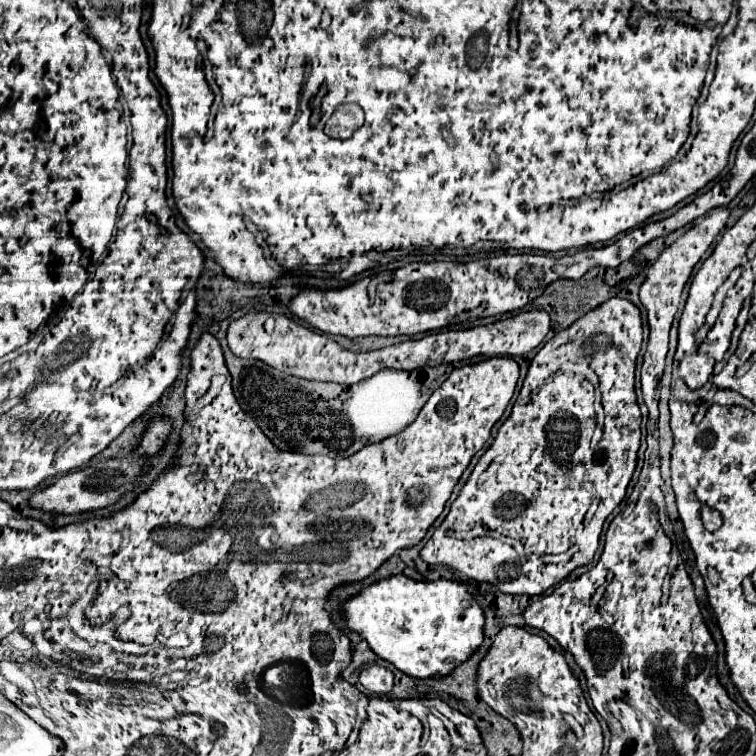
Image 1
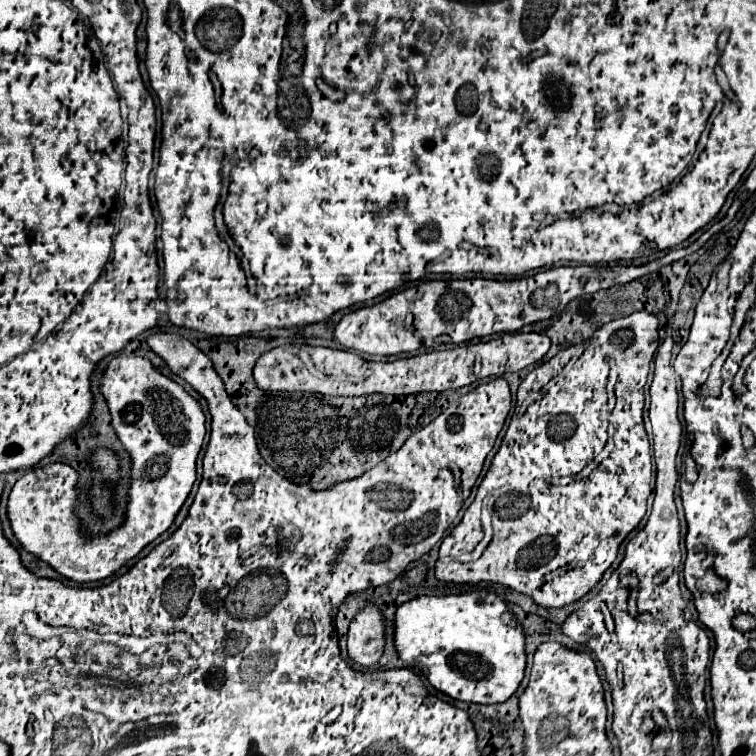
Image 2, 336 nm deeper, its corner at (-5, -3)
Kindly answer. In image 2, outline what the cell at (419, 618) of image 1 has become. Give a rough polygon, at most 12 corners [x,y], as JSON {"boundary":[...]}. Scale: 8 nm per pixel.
{"boundary":[[491,592],[417,596],[395,650],[463,702],[505,702],[525,636]]}

